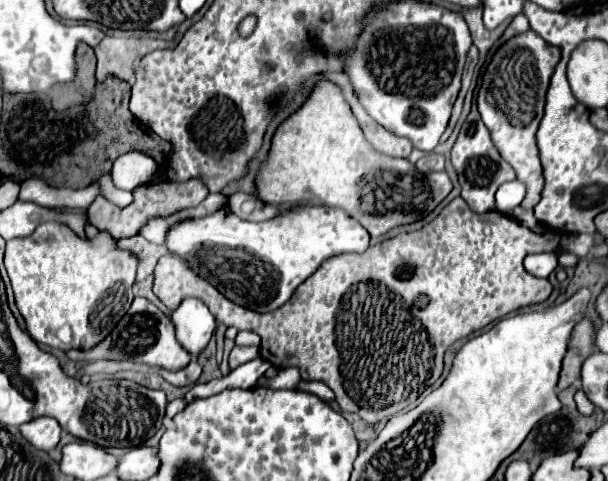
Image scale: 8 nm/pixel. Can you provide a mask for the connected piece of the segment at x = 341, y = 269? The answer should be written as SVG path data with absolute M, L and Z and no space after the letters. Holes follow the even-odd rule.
M454 198L434 222L418 232L398 234L382 244L370 246L364 254L340 254L328 258L296 288L284 308L270 314L258 314L236 306L202 276L196 276L188 262L178 256L160 258L154 272L154 294L168 306L168 310L176 310L184 296L202 298L218 322L260 334L260 356L274 368L300 368L306 382L324 382L334 392L342 412L354 412L368 424L378 424L380 420L388 420L396 412L410 408L416 396L440 378L444 352L456 340L482 330L490 322L500 320L522 306L540 304L550 296L552 284L528 274L522 260L532 252L554 250L558 240L560 238L554 232L534 234L500 212L476 214L462 198ZM368 408L374 410L376 416L362 416Z

